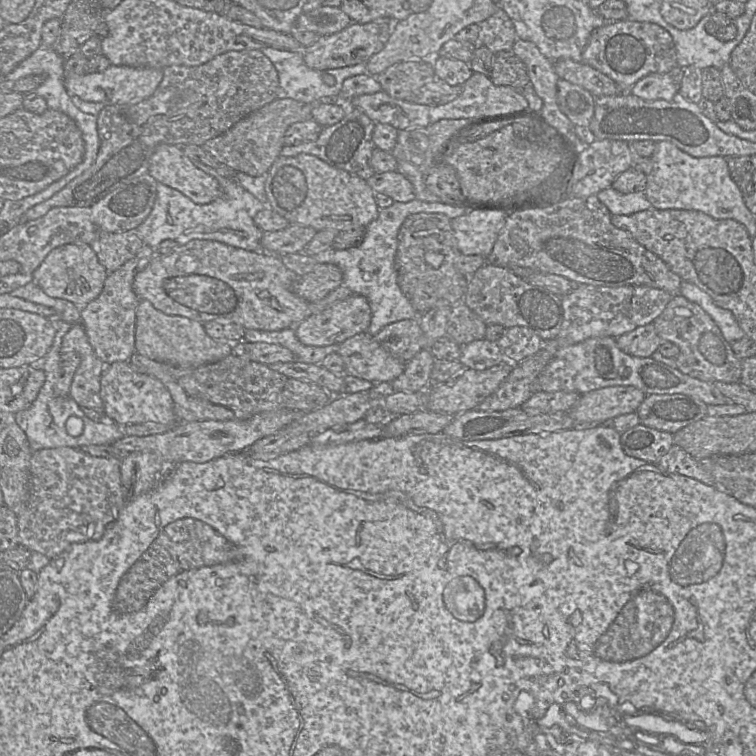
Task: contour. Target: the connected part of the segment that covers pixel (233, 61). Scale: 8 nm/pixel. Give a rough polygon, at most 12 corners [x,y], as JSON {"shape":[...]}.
{"shape":[[259,49],[171,65],[153,95],[105,105],[95,163],[19,224],[90,207],[277,99]]}

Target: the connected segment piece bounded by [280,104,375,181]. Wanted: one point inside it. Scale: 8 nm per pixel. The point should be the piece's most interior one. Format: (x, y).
(347, 145)

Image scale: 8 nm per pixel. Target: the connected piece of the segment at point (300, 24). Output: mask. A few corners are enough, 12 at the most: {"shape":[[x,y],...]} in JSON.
{"shape":[[320,6],[301,14],[295,31],[318,36],[352,23],[340,7]]}

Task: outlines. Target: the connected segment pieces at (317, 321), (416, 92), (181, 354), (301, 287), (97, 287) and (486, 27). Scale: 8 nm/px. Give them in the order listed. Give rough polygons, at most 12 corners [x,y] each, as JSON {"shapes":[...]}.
{"shapes":[[[351,294],[297,324],[302,344],[341,344],[367,331],[367,299]],[[431,59],[395,63],[375,77],[391,97],[443,105],[463,92]],[[148,300],[136,309],[135,352],[180,368],[217,362],[233,343]],[[317,263],[298,277],[292,292],[316,302],[341,286],[343,273]],[[89,244],[50,251],[32,275],[81,307],[108,274]],[[498,7],[479,24],[480,43],[494,54],[512,50],[513,22]]]}

